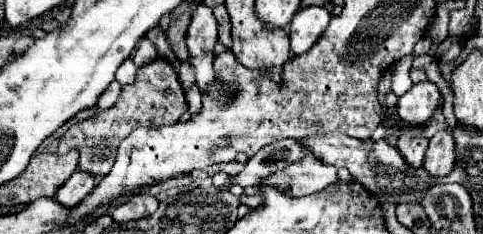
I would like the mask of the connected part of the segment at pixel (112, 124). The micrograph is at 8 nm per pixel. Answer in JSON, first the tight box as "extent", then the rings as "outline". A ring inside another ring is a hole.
{"extent":[57,58,187,174],"outline":[[[155,58],[149,64],[141,66],[137,70],[135,82],[129,86],[123,86],[119,100],[113,108],[95,114],[83,122],[73,124],[59,142],[57,152],[65,154],[71,148],[79,148],[79,170],[93,172],[93,174],[107,174],[115,162],[115,152],[119,148],[119,142],[127,138],[135,128],[139,126],[163,126],[163,124],[175,124],[181,114],[187,112],[185,92],[177,78],[175,66],[165,58]]]}

